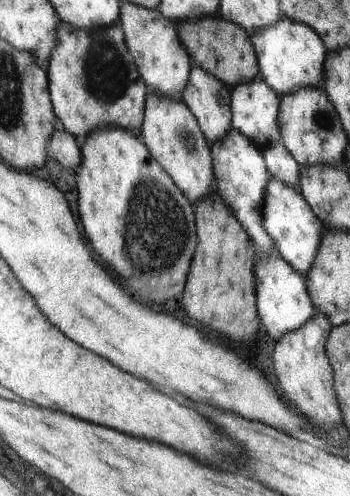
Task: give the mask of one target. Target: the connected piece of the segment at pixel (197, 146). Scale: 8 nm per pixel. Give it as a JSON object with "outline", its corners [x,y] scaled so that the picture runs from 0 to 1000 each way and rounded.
{"outline":[[[434,192],[423,200],[423,240],[411,240],[409,248],[411,264],[400,264],[400,280],[420,292],[423,306],[446,329],[500,365],[503,377],[537,401],[549,401],[549,409],[600,399],[594,389],[611,365],[611,349],[606,349],[611,317],[600,317],[591,276],[580,272],[546,220],[517,200]]]}

